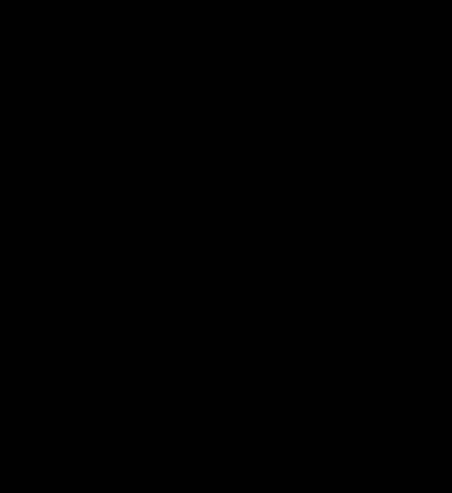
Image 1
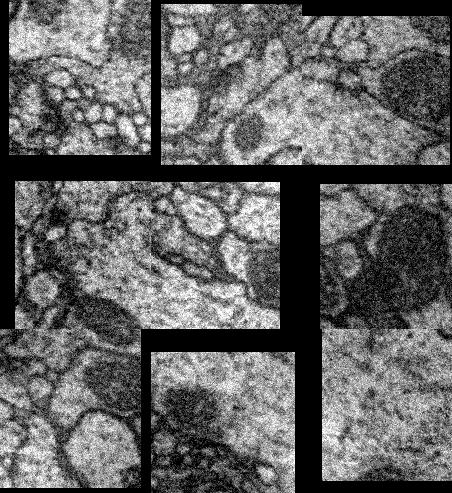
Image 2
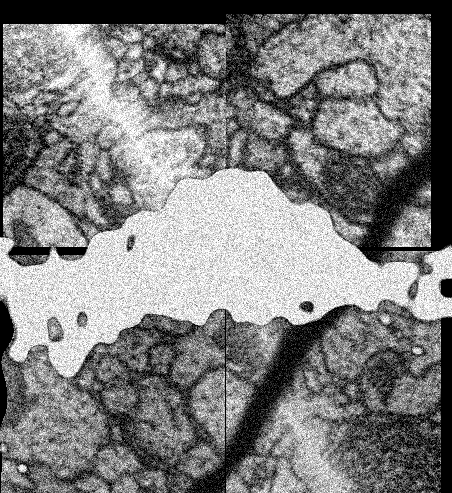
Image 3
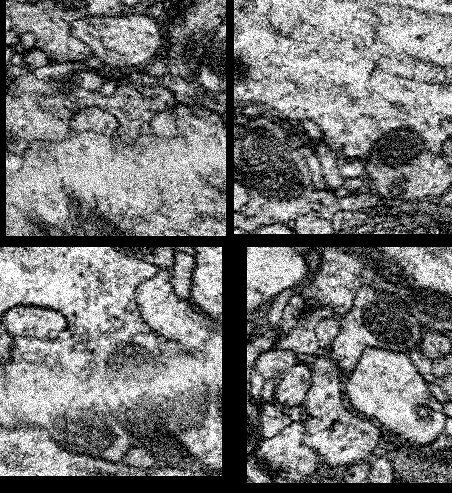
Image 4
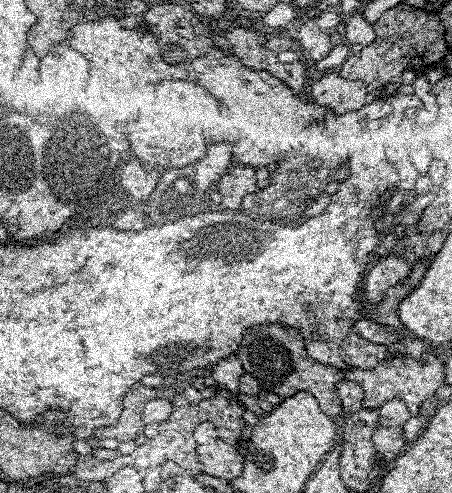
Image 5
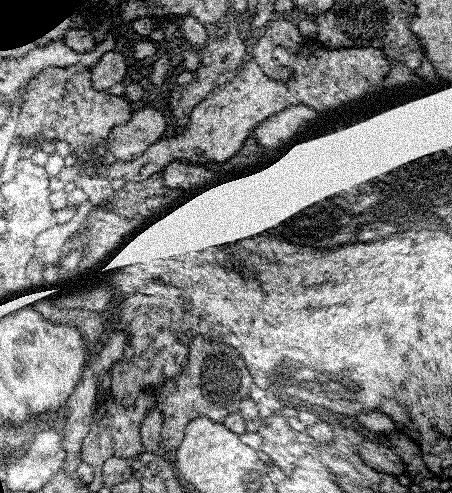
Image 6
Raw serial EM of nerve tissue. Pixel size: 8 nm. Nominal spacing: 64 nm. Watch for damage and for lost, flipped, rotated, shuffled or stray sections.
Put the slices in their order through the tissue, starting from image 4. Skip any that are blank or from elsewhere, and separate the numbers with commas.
4, 2, 3, 6, 5

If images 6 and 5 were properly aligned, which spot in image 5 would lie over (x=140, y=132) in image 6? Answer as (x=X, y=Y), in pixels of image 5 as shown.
(x=338, y=91)

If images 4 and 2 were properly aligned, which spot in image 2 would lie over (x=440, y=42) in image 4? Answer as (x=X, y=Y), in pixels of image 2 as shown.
(x=434, y=384)

